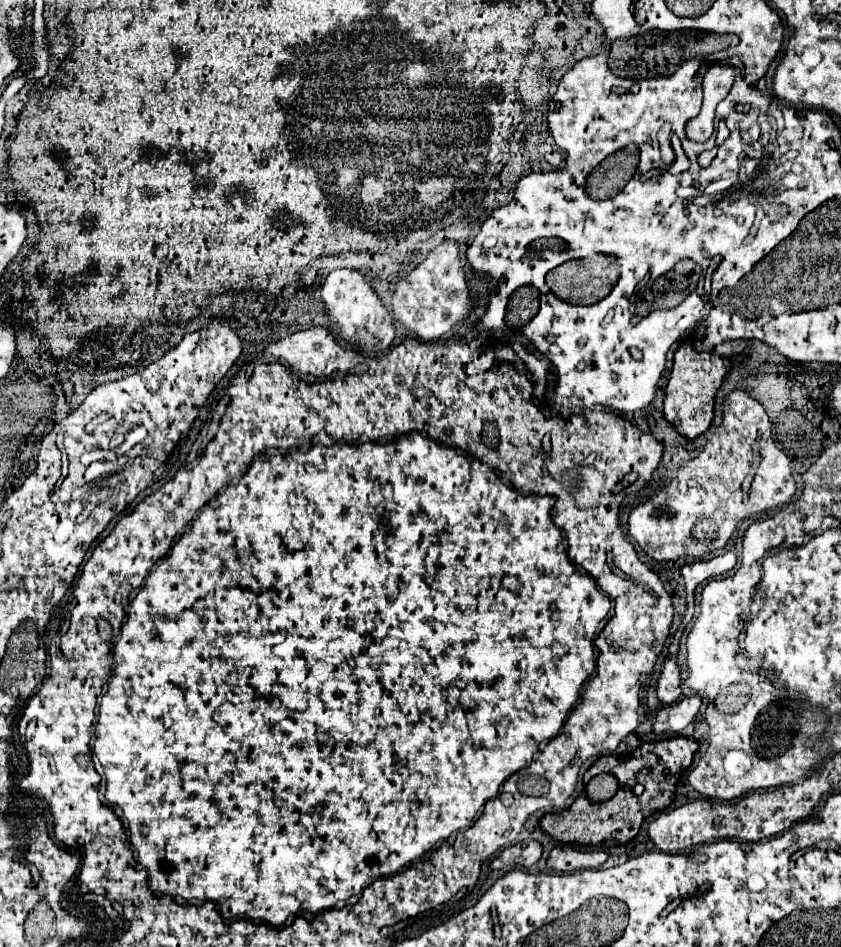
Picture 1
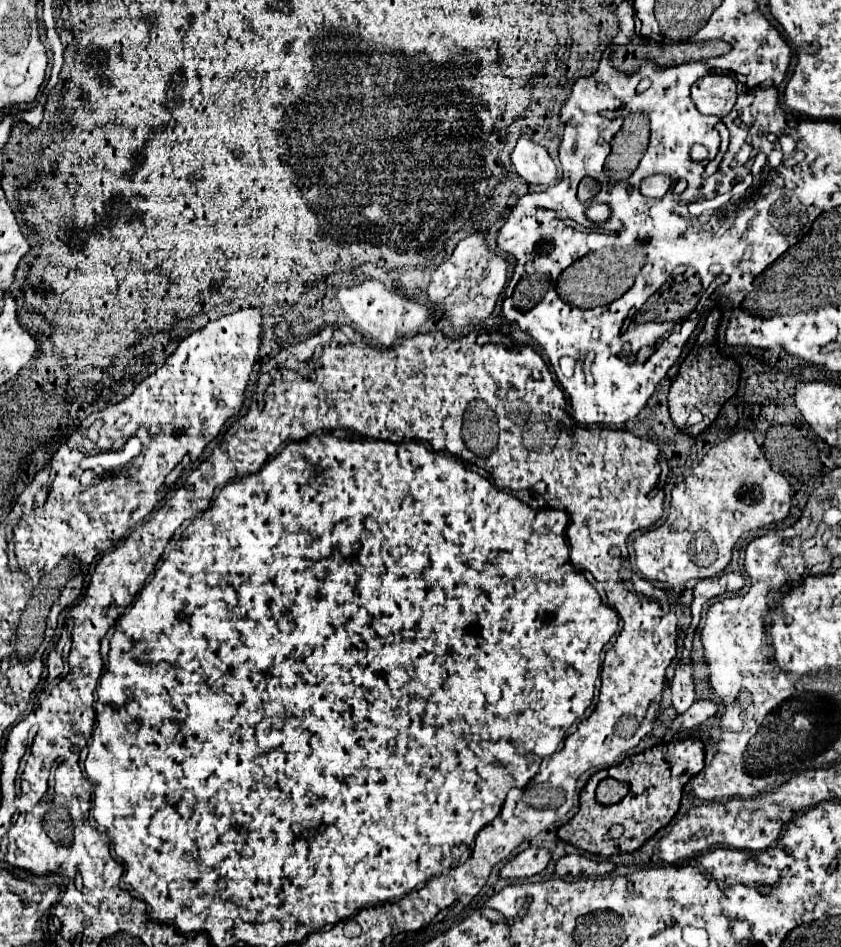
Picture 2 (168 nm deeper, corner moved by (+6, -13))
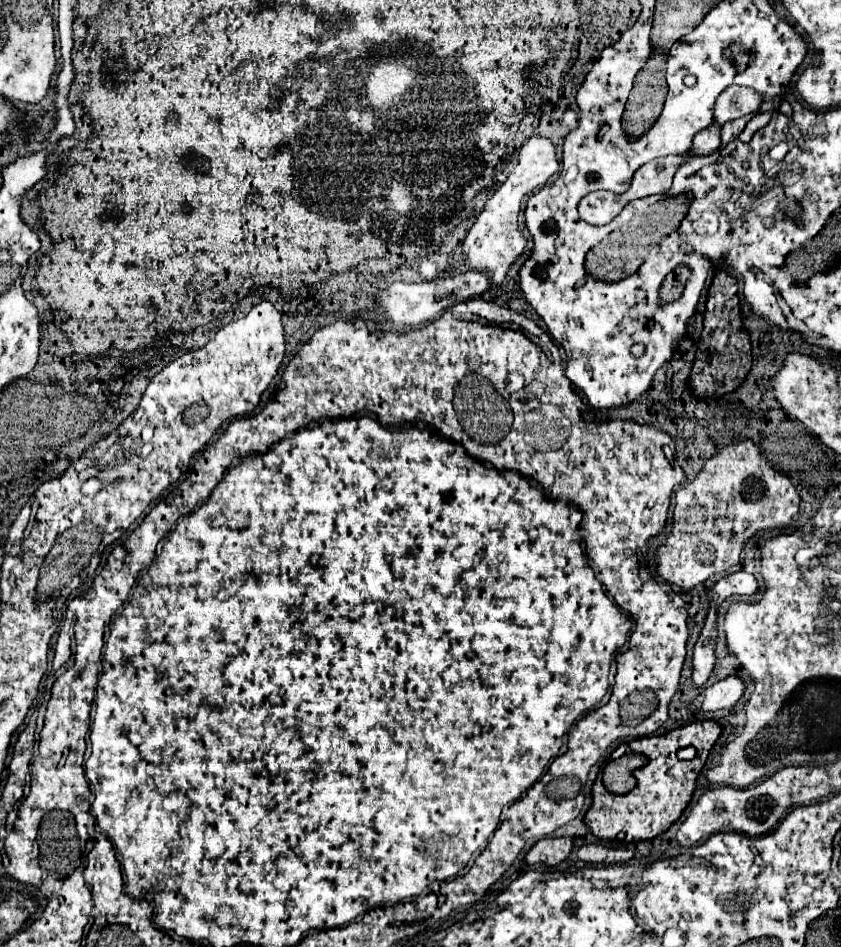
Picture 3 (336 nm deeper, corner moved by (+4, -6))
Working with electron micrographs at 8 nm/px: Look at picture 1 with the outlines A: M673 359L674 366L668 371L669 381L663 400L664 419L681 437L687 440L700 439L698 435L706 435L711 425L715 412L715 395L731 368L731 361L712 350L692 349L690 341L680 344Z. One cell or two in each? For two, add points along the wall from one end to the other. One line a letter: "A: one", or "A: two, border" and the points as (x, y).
A: one

